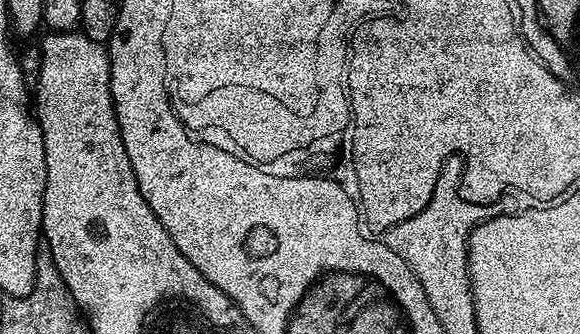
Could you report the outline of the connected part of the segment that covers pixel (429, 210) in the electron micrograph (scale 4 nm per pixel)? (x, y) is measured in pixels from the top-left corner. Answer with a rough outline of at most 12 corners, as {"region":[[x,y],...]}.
{"region":[[440,177],[419,212],[385,232],[425,289],[471,283],[467,246],[489,218]]}

